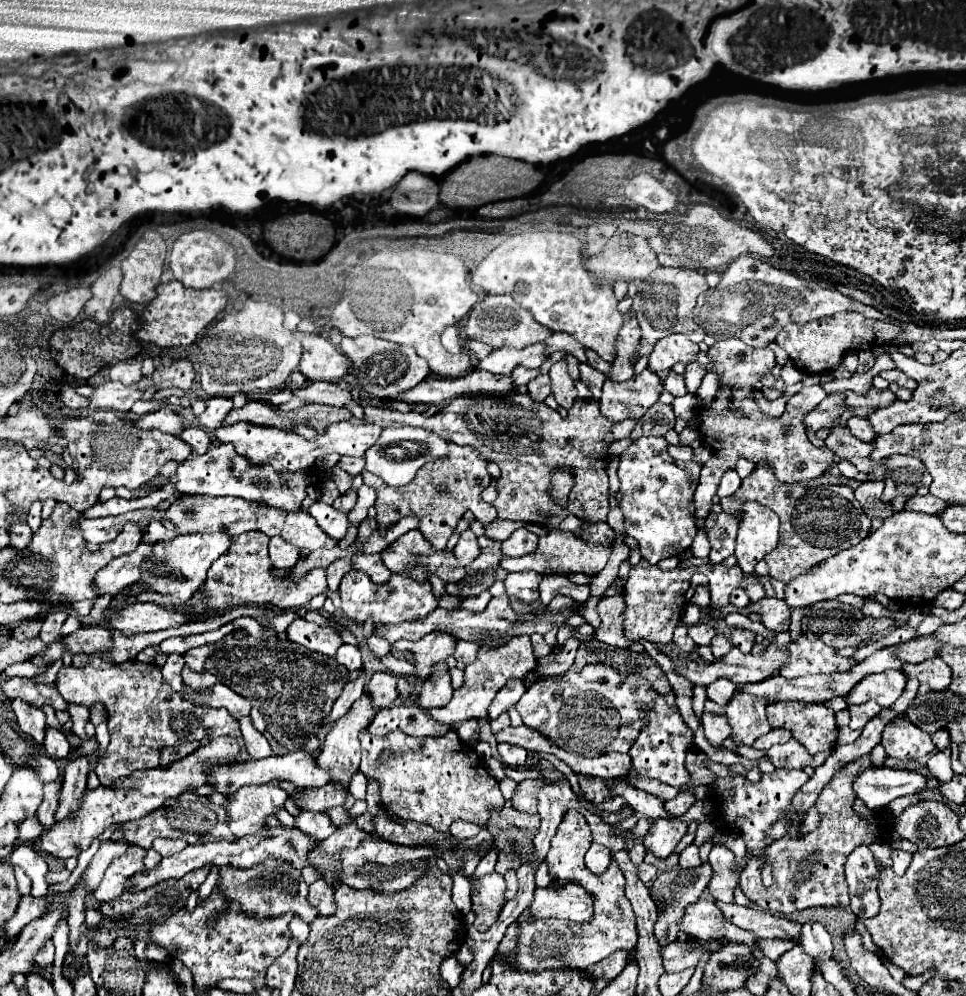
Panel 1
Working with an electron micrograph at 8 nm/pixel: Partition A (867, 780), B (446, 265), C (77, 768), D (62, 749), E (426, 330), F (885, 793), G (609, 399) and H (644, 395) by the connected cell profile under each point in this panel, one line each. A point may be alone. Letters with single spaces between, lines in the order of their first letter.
A F
B E
C
D
G H

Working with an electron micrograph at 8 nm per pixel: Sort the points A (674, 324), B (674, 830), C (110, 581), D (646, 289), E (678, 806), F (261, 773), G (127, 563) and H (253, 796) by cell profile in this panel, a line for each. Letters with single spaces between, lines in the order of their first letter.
A D
B
C G
E
F
H

